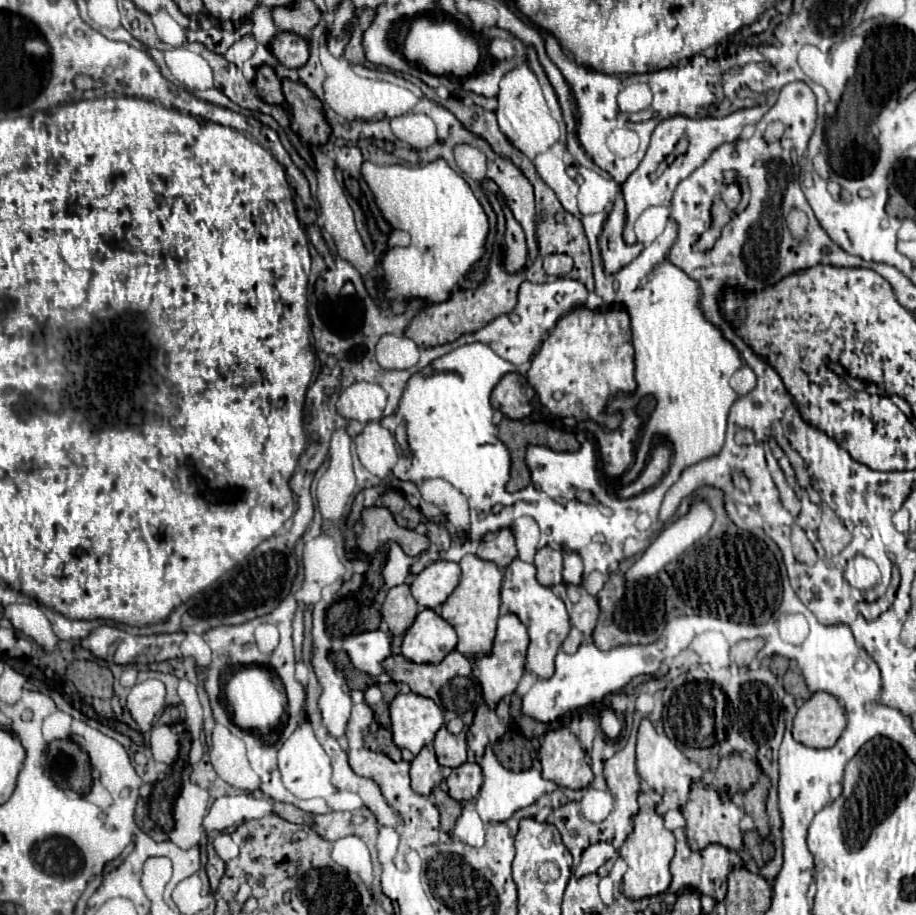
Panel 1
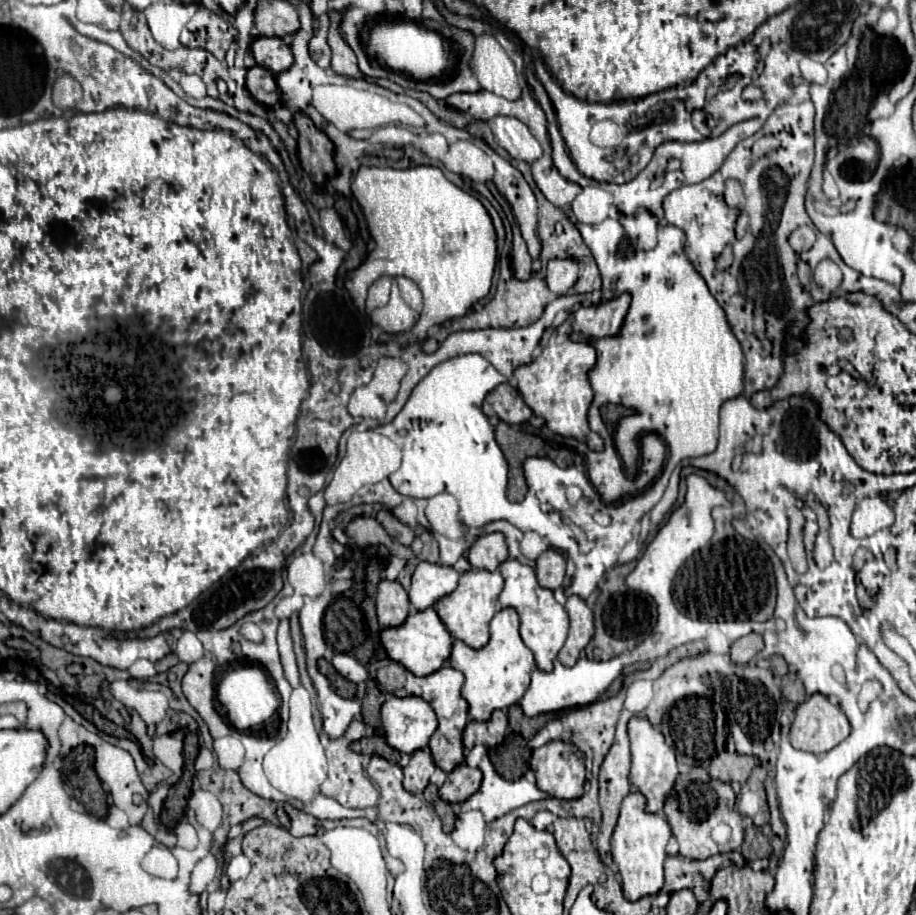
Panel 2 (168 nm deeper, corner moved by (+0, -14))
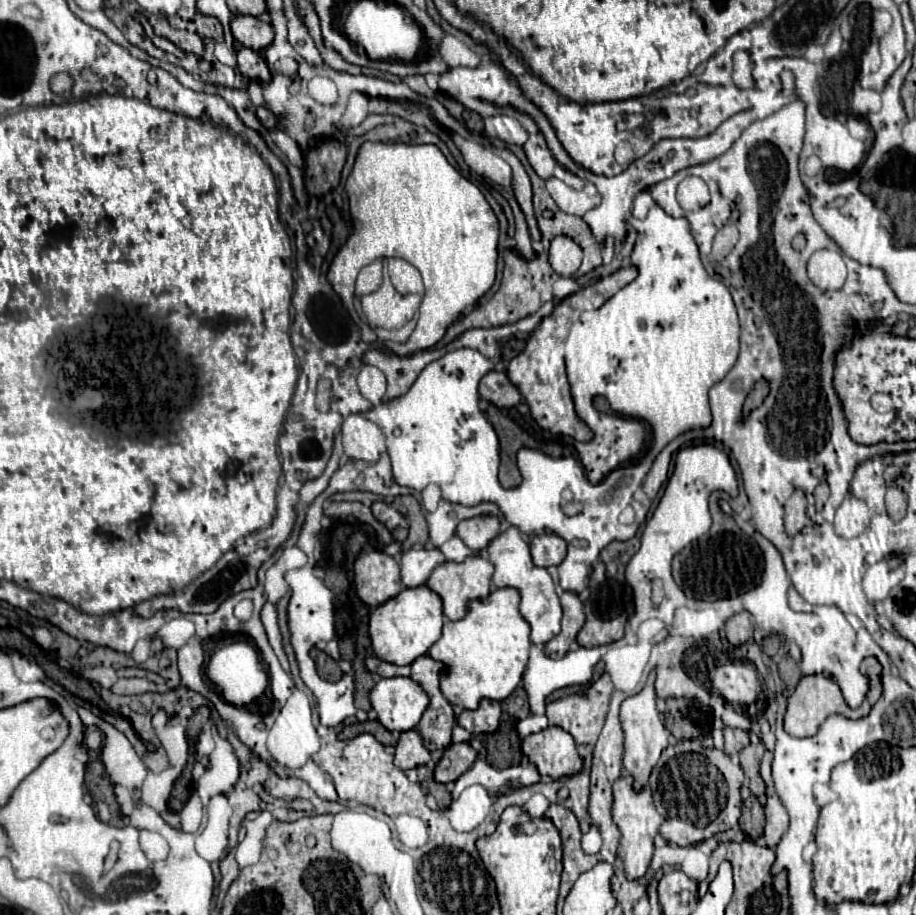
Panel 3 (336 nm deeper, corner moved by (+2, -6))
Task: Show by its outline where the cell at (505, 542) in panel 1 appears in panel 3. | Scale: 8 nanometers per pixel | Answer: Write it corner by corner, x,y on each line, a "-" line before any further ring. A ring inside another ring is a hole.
478,516
472,520
464,520
458,524
456,534
470,550
480,552
488,548
488,544
496,536
500,536
500,520
496,516

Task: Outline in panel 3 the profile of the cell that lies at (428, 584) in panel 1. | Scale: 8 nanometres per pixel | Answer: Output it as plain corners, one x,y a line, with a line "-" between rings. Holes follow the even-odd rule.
420,548
420,550
408,550
402,554
402,582
406,588
418,588
424,586
436,566
442,566
446,562
444,554
438,548

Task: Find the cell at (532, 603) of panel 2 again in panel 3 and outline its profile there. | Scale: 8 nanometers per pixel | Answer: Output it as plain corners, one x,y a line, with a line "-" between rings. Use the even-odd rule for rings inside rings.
508,526
498,538
494,538
488,546
488,560
494,564
492,582
496,588
516,588
520,592
520,614
530,624
530,640
534,644
548,644
556,634
560,634
560,620
562,620
562,606
560,598
554,590
552,576
546,568
538,568
532,562
530,548
522,540
520,530
516,526

